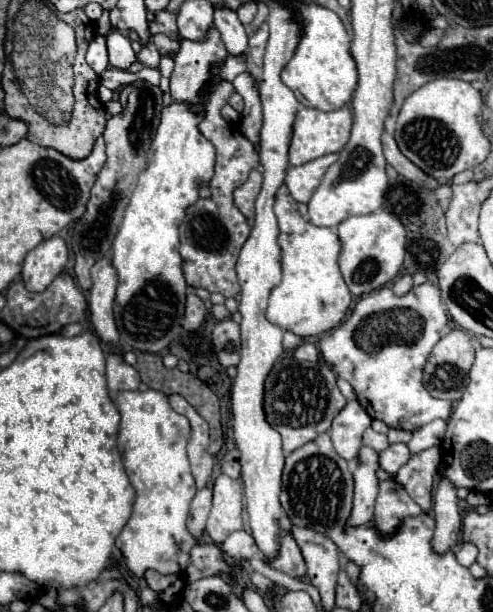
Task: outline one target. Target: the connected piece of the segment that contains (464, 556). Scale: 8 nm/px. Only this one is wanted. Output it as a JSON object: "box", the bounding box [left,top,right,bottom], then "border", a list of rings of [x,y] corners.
{"box":[455,542,477,566],"border":[[[465,542],[465,544],[461,544],[461,546],[455,550],[455,558],[457,558],[463,566],[471,566],[471,564],[475,562],[475,558],[477,558],[477,548],[475,548],[473,544]]]}

